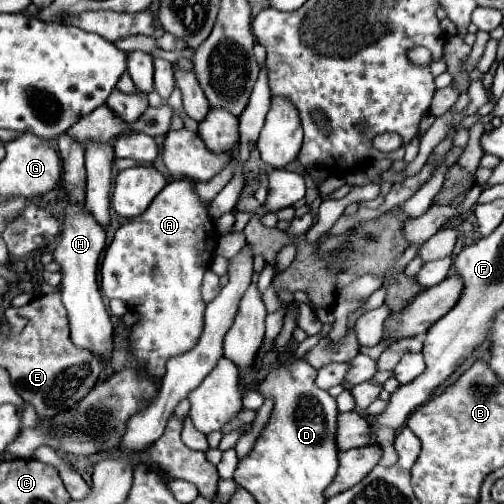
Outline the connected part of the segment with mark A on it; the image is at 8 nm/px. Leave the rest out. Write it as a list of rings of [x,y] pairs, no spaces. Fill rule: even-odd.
[[[189,178],[171,180],[151,202],[151,206],[141,214],[125,222],[107,248],[101,264],[101,293],[109,300],[117,298],[127,304],[129,310],[139,314],[139,320],[131,326],[129,352],[135,360],[145,364],[145,370],[153,378],[165,374],[165,364],[169,358],[185,354],[195,346],[199,334],[203,332],[205,302],[201,300],[201,282],[207,272],[207,262],[213,260],[217,246],[215,220],[209,216],[207,202],[195,192],[195,182]]]

